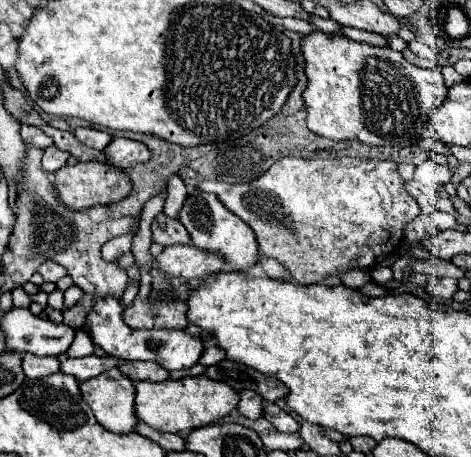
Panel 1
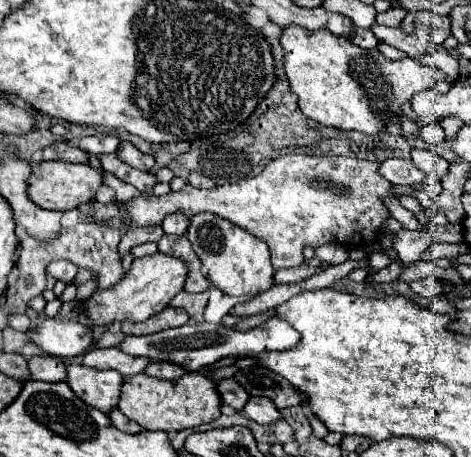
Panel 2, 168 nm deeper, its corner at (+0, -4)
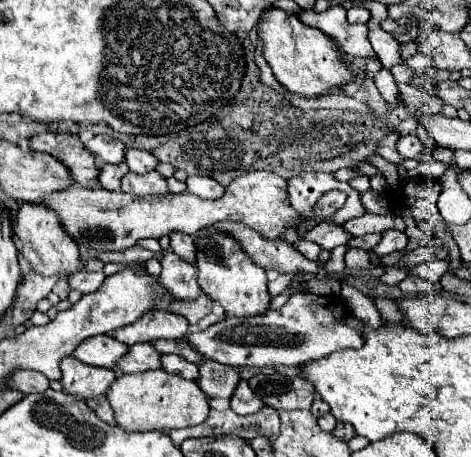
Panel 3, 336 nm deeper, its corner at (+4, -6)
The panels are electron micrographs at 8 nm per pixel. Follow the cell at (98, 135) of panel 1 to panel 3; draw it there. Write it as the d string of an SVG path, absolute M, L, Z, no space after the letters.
M94 136L92 140L88 140L86 144L86 150L92 152L100 162L106 162L106 164L120 164L124 160L124 146L120 140L112 138L112 136Z

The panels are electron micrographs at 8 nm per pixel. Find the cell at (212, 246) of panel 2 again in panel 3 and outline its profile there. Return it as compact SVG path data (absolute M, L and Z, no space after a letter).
M210 230L206 236L196 236L196 268L198 284L204 294L218 300L230 316L254 316L268 310L268 278L266 272L252 262L252 258L242 250L240 242L220 230Z

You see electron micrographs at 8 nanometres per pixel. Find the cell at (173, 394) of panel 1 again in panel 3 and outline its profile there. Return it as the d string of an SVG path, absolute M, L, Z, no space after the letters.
M164 370L122 374L110 386L108 402L114 410L114 416L118 418L118 424L128 432L172 430L172 428L198 426L210 414L208 396L200 390L200 386L194 380L184 380L174 374L170 376Z

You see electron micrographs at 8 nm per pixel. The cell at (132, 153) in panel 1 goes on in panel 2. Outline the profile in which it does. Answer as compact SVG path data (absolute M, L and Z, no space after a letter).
M124 142L124 144L120 146L118 158L120 158L122 162L126 162L128 166L132 166L132 168L136 168L136 170L144 170L144 172L152 170L152 168L154 168L154 162L156 162L154 156L140 152L140 150L138 150L136 146L132 146L130 142Z

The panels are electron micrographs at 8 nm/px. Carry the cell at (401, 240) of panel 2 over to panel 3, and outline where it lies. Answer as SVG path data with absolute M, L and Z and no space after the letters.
M372 232L372 234L366 234L366 236L360 236L360 238L350 240L350 246L370 250L370 248L374 248L374 246L376 246L380 240L382 240L382 234L380 234L380 232Z

